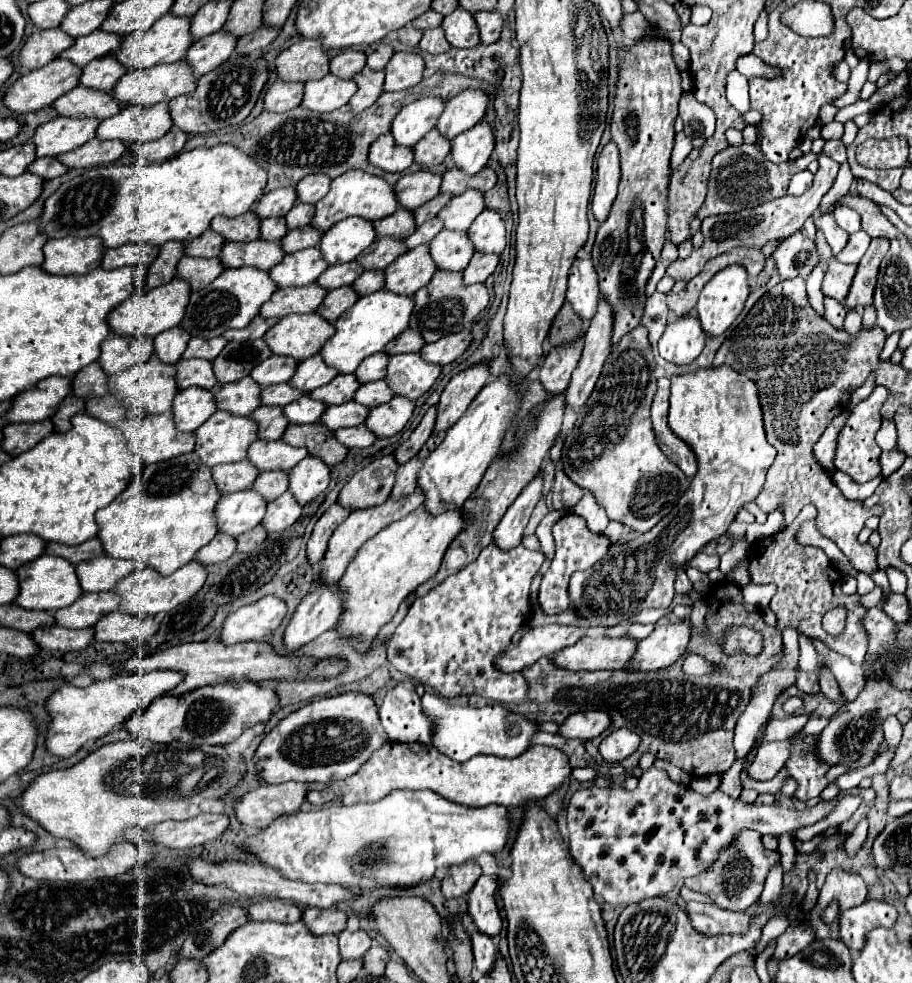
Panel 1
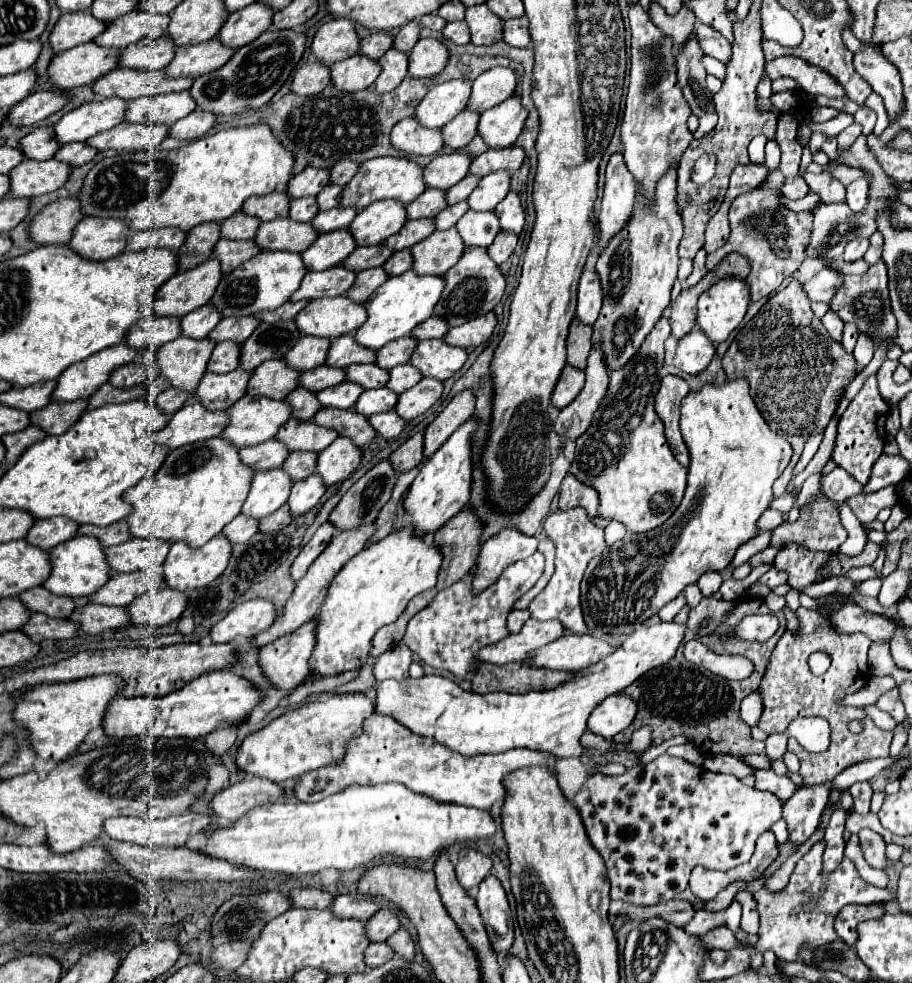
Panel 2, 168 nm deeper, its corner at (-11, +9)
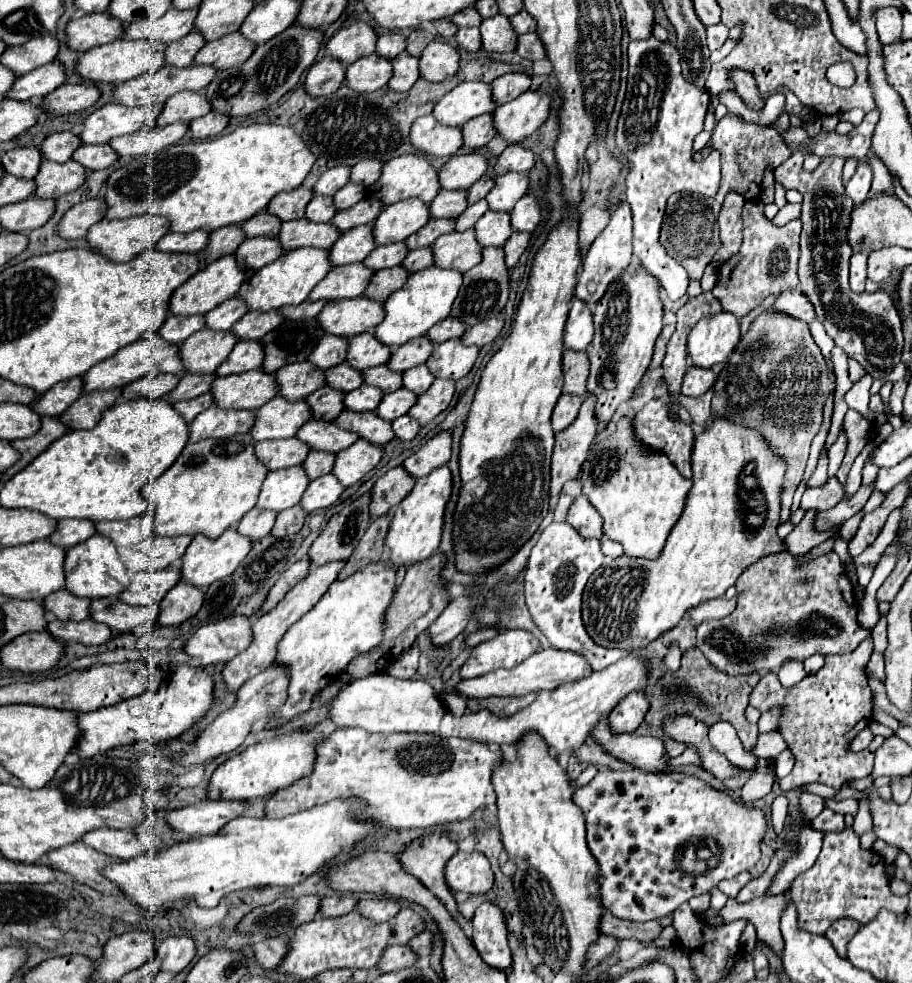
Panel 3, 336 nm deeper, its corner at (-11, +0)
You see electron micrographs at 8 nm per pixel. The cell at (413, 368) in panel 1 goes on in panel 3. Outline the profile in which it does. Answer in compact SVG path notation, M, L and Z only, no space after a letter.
M456 338L438 344L432 350L430 358L426 360L426 366L430 374L434 374L436 378L448 378L456 382L472 370L476 356L478 356L476 346L462 346L462 342Z

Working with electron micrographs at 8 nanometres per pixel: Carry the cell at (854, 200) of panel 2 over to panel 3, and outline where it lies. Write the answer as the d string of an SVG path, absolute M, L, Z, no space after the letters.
M860 162L858 168L856 168L856 174L846 184L846 194L854 200L854 204L860 204L868 198L870 184L872 184L872 170L866 162Z

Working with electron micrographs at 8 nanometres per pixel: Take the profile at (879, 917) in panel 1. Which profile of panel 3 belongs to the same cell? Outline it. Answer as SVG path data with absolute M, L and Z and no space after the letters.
M838 918L828 930L826 930L826 938L834 944L836 952L840 954L840 958L846 958L846 944L848 940L860 930L860 922L852 920L852 918Z

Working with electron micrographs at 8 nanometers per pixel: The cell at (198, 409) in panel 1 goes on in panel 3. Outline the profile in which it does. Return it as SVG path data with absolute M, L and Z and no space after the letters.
M258 368L238 376L214 378L210 392L222 410L258 410L276 396L276 382L274 374L264 374Z

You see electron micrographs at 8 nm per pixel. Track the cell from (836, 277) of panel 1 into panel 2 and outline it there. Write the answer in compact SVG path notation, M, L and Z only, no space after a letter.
M824 267L810 281L804 283L804 291L808 293L808 299L812 303L816 303L816 301L828 303L840 285L842 285L840 273Z

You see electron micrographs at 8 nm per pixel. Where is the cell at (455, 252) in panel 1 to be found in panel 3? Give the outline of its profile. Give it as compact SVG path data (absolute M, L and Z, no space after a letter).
M486 212L474 226L478 244L484 246L496 246L500 248L512 234L508 214L506 212Z

